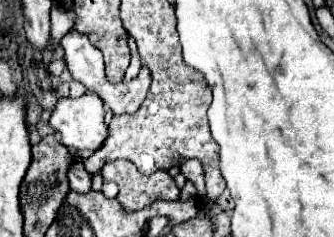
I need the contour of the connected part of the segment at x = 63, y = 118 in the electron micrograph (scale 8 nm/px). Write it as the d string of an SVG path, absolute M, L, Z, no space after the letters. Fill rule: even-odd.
M91 91L79 99L59 99L49 125L57 131L59 141L73 151L97 151L109 135L103 101Z

